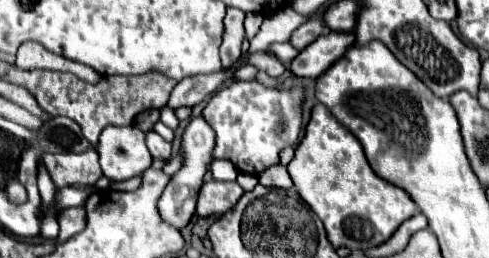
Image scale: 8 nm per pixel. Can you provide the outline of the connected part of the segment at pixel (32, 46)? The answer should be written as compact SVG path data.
M28 41L18 49L16 67L24 70L42 69L74 73L88 83L96 83L100 79L100 75L96 71L92 71L92 67L86 67L82 63L76 63L66 57L50 53L40 43L34 43L34 41Z

